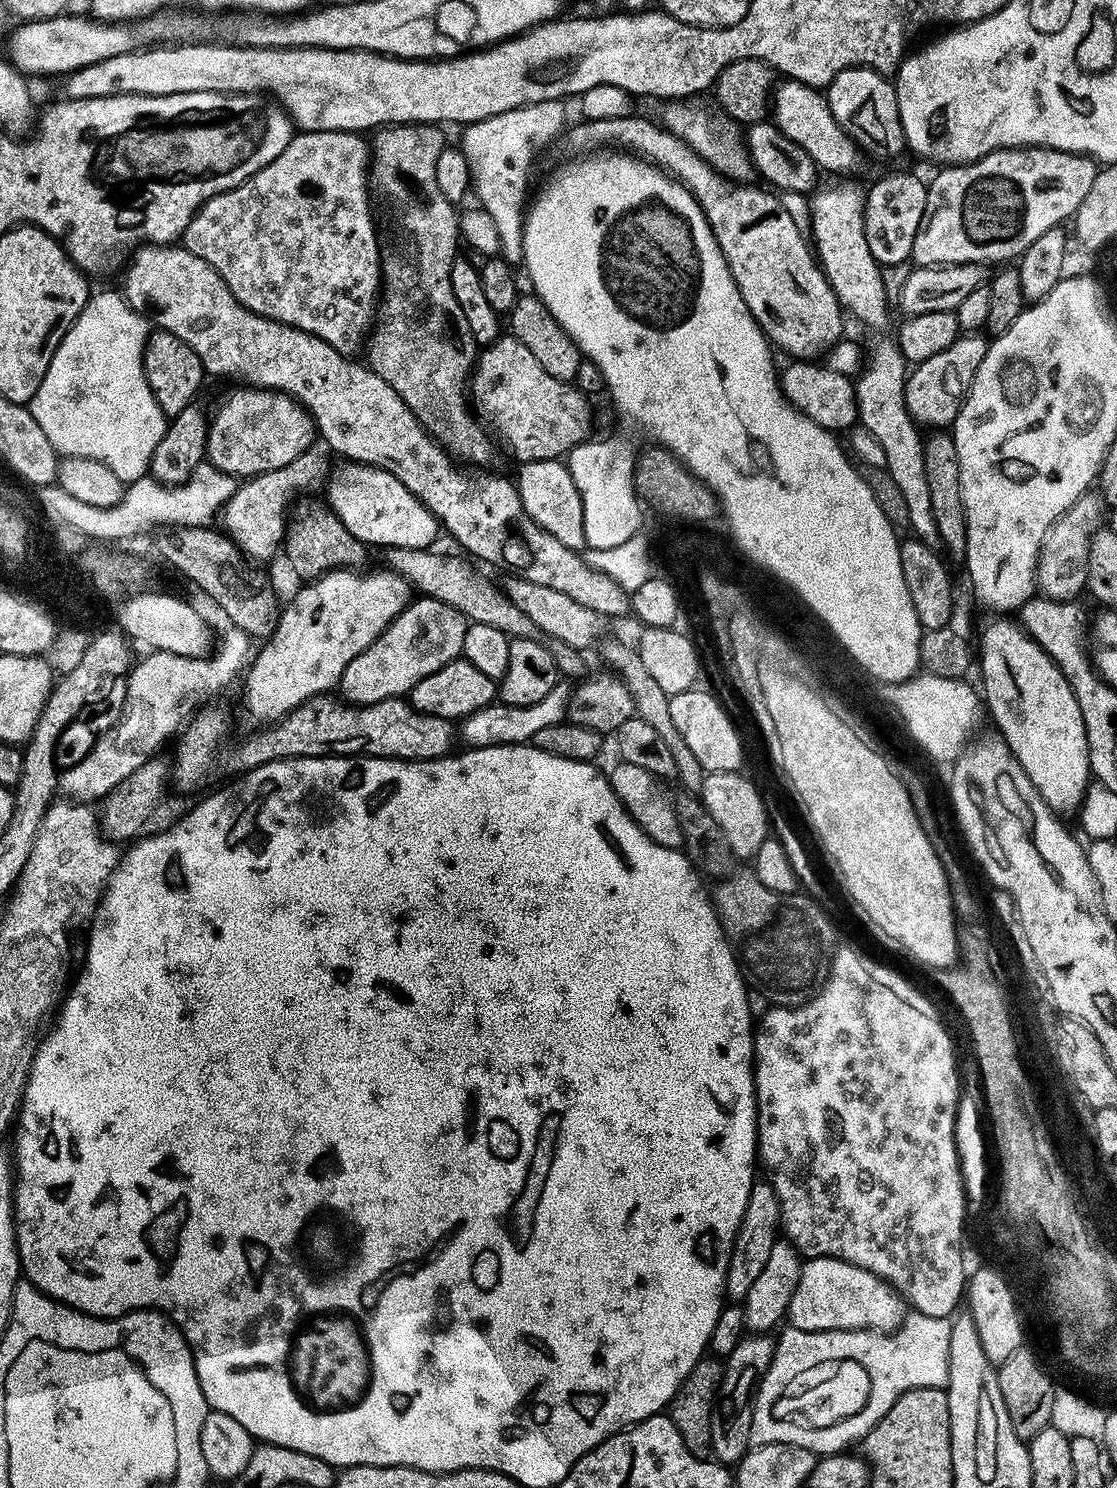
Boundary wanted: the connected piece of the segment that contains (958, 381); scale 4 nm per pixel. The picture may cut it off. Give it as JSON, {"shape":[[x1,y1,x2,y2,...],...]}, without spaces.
{"shape":[[984,334,961,335,949,348,942,350,942,354,926,358,926,362,915,365,909,371,908,378,904,381,906,410,917,425,928,430,944,430,958,418,960,408,974,382,974,374,978,366,982,366,982,358,986,358,990,343,987,335,980,335]]}

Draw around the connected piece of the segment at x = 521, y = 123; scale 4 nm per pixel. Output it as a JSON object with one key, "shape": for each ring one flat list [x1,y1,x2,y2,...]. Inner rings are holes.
{"shape":[[564,100,528,104,526,107,503,111,487,119,478,120,461,131,463,134,460,147,470,166,473,195,478,197,480,205,490,218,494,219,494,226,498,229,501,257,511,266,523,263,523,221,533,157,536,149,548,145,559,133,563,133,567,125,566,105]]}

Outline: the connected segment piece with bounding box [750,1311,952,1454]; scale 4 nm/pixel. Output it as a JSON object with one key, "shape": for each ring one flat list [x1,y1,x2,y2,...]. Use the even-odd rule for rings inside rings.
{"shape":[[913,1311,905,1315,903,1324,894,1332,873,1332,871,1328,854,1330,834,1330,833,1332,807,1332,797,1328,785,1327,781,1336,775,1337,774,1358,760,1383,756,1400,752,1403,752,1421,750,1438,752,1444,790,1444,802,1446,817,1454,839,1454,851,1449,864,1439,864,1435,894,1406,902,1394,915,1388,944,1388,948,1382,948,1363,950,1362,950,1326,949,1317,930,1318,921,1312],[818,1358,840,1358,841,1362,850,1362,857,1368,866,1370,870,1377,870,1394,866,1406,852,1420,836,1425,836,1428,822,1432,806,1432,792,1428,790,1420,770,1416,770,1404,784,1390,790,1378,796,1372,802,1372,806,1366,818,1362]]}

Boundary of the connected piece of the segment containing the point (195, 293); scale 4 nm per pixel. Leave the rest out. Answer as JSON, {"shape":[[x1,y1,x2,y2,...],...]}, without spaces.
{"shape":[[147,243,137,247,131,256,132,261,124,272,124,299,135,312,151,317,154,324,156,319,157,329,182,338,182,342,186,342,186,346,198,354,209,377,237,376,244,380,240,382,245,385,270,388,294,397,307,408,319,439,321,436,338,455,344,456,340,458,345,461,371,464,374,468,394,474,394,478,398,478,398,482,402,482,402,486,406,486,414,498,418,498,431,510,443,531,445,528,469,552,469,557,477,556,492,564,509,564,513,573,539,586,561,591,603,618,629,615,630,596,623,586,614,578,591,568,579,551,567,548,554,534,540,528,524,512,519,490,511,479,508,481,504,476,487,476,484,470,469,470,454,462,453,457,425,432,400,395,385,380,378,378,378,374,371,368,363,363,355,364,352,358,322,338,313,336,311,332,303,332,289,324,252,312,234,296,222,274,218,274,210,262,198,258,198,254,189,248]]}

